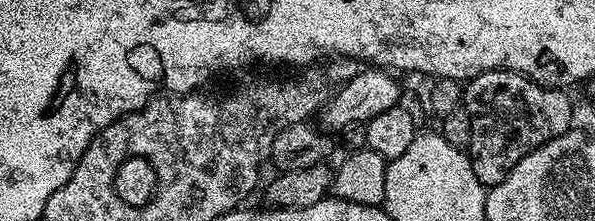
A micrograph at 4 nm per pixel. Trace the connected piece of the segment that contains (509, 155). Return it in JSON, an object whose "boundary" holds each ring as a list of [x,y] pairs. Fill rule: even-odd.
{"boundary":[[[490,70],[464,85],[462,109],[469,112],[469,124],[473,124],[469,157],[483,186],[490,188],[503,182],[529,152],[572,129],[571,102],[563,94],[562,89],[539,86],[527,75],[512,70]]]}

